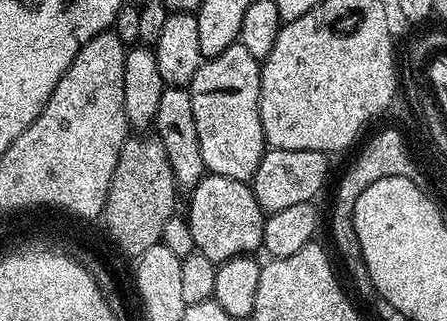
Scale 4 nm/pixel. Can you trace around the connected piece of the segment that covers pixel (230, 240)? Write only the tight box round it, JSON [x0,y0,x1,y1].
[187,173,267,265]

